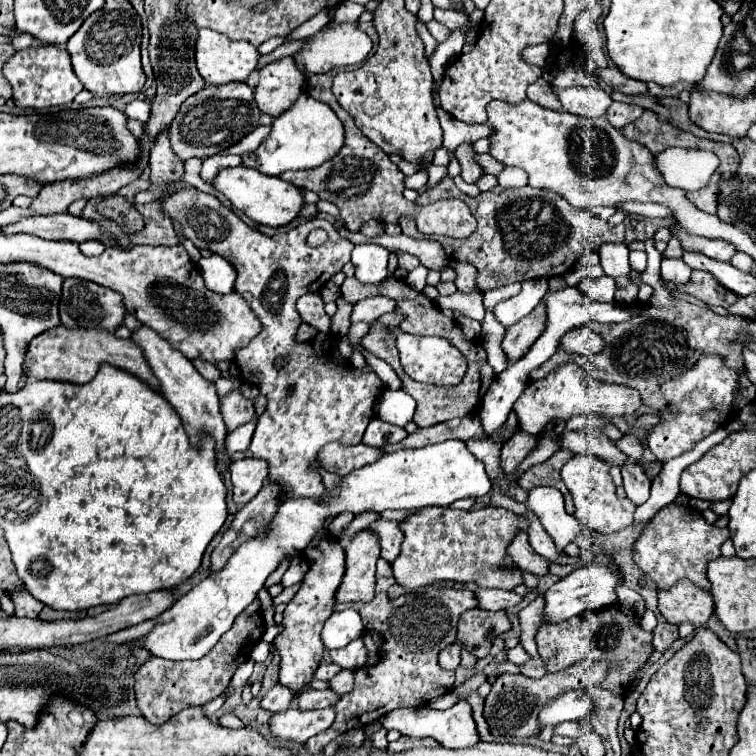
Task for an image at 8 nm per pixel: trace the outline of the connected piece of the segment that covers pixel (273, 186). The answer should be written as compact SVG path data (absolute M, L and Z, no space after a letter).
M238 165L238 167L226 167L220 169L218 175L210 181L210 185L224 195L234 209L238 209L242 215L246 215L248 219L260 223L260 225L268 225L268 227L280 227L290 223L294 217L298 217L304 199L298 191L296 185L282 181L280 177L270 177L264 175L252 167L246 165Z

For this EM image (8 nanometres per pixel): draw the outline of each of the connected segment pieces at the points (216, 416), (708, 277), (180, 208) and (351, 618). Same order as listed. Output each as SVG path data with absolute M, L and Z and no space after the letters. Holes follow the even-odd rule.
M140 325L138 329L132 331L130 339L136 341L136 345L144 351L144 359L148 361L154 377L160 383L160 393L176 409L178 417L182 419L182 425L184 425L186 433L190 435L192 445L198 443L196 435L200 431L206 431L206 433L210 433L216 439L216 451L220 453L224 449L224 437L226 437L228 431L226 431L226 425L222 421L220 401L216 397L214 385L208 385L208 381L204 381L204 377L200 377L200 373L196 371L196 367L182 353L176 353L176 349L172 349L172 345L168 345L168 341L164 341L150 327Z
M694 269L692 271L692 277L688 283L684 285L674 285L674 283L666 283L664 279L660 279L660 283L664 287L668 287L670 291L678 291L680 293L686 293L686 295L692 295L696 299L702 299L704 303L708 305L720 305L720 307L730 307L732 303L736 303L740 297L736 293L732 293L730 289L722 287L716 277L712 277L712 273L708 271L698 271Z
M196 187L168 193L162 199L162 211L182 225L184 235L198 249L210 249L236 267L238 283L234 289L248 299L252 311L264 325L260 337L252 339L248 347L236 353L236 363L242 371L240 379L248 385L256 385L260 393L268 397L268 407L258 417L250 443L252 457L268 463L268 481L280 485L286 493L284 497L310 497L320 501L324 483L312 463L318 461L322 447L332 441L346 447L362 443L368 421L376 417L374 407L382 393L382 381L370 367L352 371L348 361L338 355L336 335L328 339L328 345L314 345L318 340L296 343L294 337L302 323L296 301L306 291L320 291L332 275L342 271L350 261L354 243L342 237L326 219L310 219L290 233L268 237L246 225L232 209L222 205L218 197L202 193ZM318 227L326 229L330 239L314 249L306 245L306 235ZM278 357L290 357L288 365L276 369L274 361ZM290 383L296 385L292 393L288 393Z
M344 609L340 613L334 611L326 619L321 637L326 649L342 649L356 637L362 637L362 631L364 631L364 625L360 615L354 609Z

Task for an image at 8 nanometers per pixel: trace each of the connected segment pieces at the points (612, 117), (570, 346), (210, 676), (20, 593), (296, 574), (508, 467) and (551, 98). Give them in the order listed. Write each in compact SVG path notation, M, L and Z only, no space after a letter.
M612 103L608 107L608 121L616 127L616 129L622 129L624 125L628 123L634 123L640 115L644 113L644 109L640 105L630 105L630 103Z
M584 325L564 333L564 337L558 343L558 349L564 349L566 353L590 357L590 355L598 355L604 349L604 339Z
M256 597L234 621L234 625L220 637L216 647L202 659L196 661L182 661L174 663L160 657L150 657L134 675L134 691L136 691L136 703L142 715L154 723L164 725L170 717L180 713L182 709L204 705L212 699L216 699L230 683L232 675L240 665L244 665L250 659L250 653L254 645L264 635L264 621L260 615L260 599Z
M18 587L16 591L10 593L10 599L14 601L14 607L16 607L16 615L18 617L38 617L38 613L42 611L42 601L36 601L28 591L24 591L22 587Z
M294 557L292 563L290 563L290 567L288 567L288 571L286 571L284 577L282 577L282 587L290 587L290 585L300 583L300 581L304 579L306 571L308 571L308 563L306 563L306 559L302 559L302 557Z
M518 427L514 431L514 435L504 443L502 447L502 455L500 455L500 465L502 465L502 471L506 475L506 479L510 483L516 483L516 469L520 467L520 463L526 459L526 455L536 447L538 443L538 437L532 437L528 435L526 431L522 433L522 429Z
M538 79L528 87L528 99L542 105L542 107L546 107L546 109L560 111L560 113L564 111L558 97L552 93L552 85L548 81L544 81L544 79Z

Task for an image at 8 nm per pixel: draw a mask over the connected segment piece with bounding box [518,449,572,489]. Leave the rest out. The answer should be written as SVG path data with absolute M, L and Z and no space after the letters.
M566 449L556 451L544 463L538 463L538 465L532 465L530 469L526 469L522 473L522 477L518 479L518 485L522 489L532 489L532 487L538 487L538 485L550 485L550 487L564 489L564 483L560 483L560 469L570 457L572 457L572 453L566 451Z

